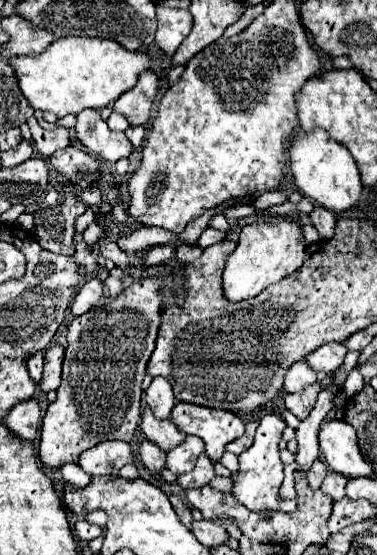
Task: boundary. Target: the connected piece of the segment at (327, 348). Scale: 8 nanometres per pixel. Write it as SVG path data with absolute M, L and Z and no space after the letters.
M330 343L330 345L322 345L318 347L314 353L310 353L306 357L306 363L310 365L310 369L314 369L316 373L328 373L332 375L342 363L344 363L344 355L346 355L346 347L342 343Z

